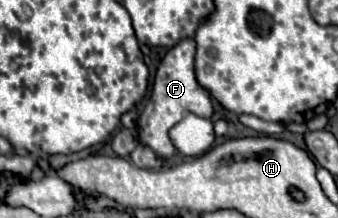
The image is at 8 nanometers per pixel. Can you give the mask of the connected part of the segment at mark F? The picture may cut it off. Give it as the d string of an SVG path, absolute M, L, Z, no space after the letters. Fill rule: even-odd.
M186 38L182 42L178 42L172 50L168 50L168 54L164 56L164 60L160 62L156 76L154 76L154 86L152 86L152 94L137 120L138 138L142 144L150 146L160 158L172 158L174 154L178 154L176 146L170 140L170 128L174 124L178 124L186 112L192 114L200 114L210 118L212 116L212 100L210 100L210 92L206 88L202 88L196 80L196 72L194 72L194 52L196 52L196 42L192 38Z

